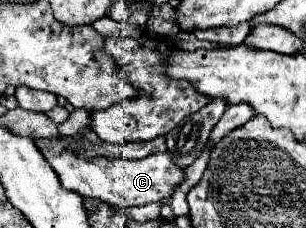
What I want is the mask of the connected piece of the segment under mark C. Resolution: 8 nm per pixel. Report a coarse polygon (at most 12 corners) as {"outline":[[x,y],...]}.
{"outline":[[36,141],[64,189],[118,209],[162,203],[184,181],[168,151],[80,159]]}

